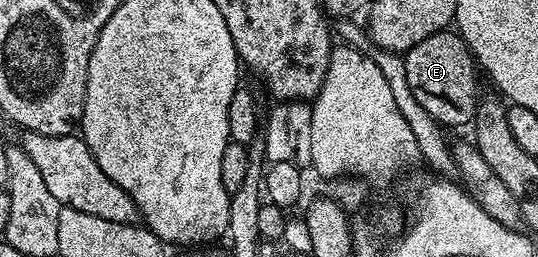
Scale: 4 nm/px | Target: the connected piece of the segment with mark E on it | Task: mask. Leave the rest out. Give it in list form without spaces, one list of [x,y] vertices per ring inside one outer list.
[[[446,29],[419,41],[410,51],[404,52],[403,58],[406,63],[407,80],[411,85],[411,92],[414,93],[416,101],[419,101],[423,109],[434,118],[437,123],[445,129],[450,127],[461,127],[472,124],[473,118],[477,116],[477,105],[479,94],[477,95],[477,75],[479,68],[473,54],[469,52],[469,47],[460,37],[456,30]]]

